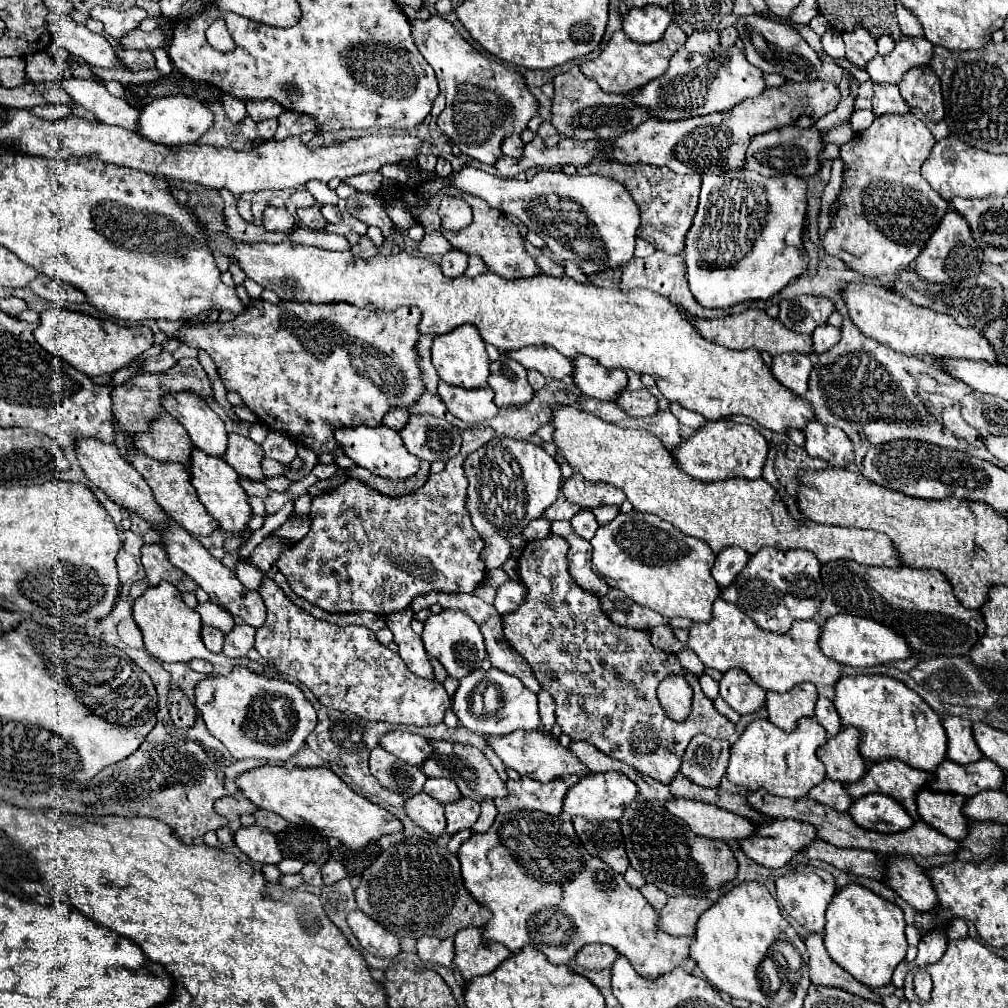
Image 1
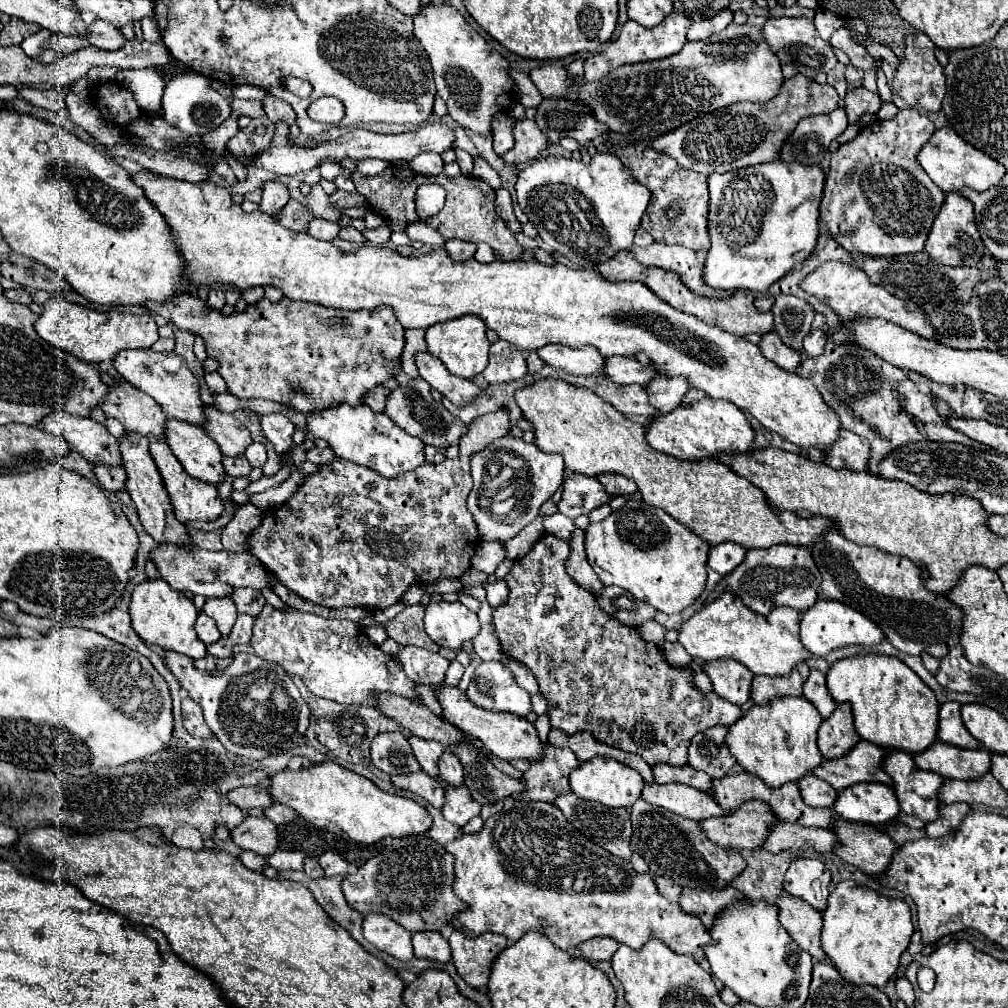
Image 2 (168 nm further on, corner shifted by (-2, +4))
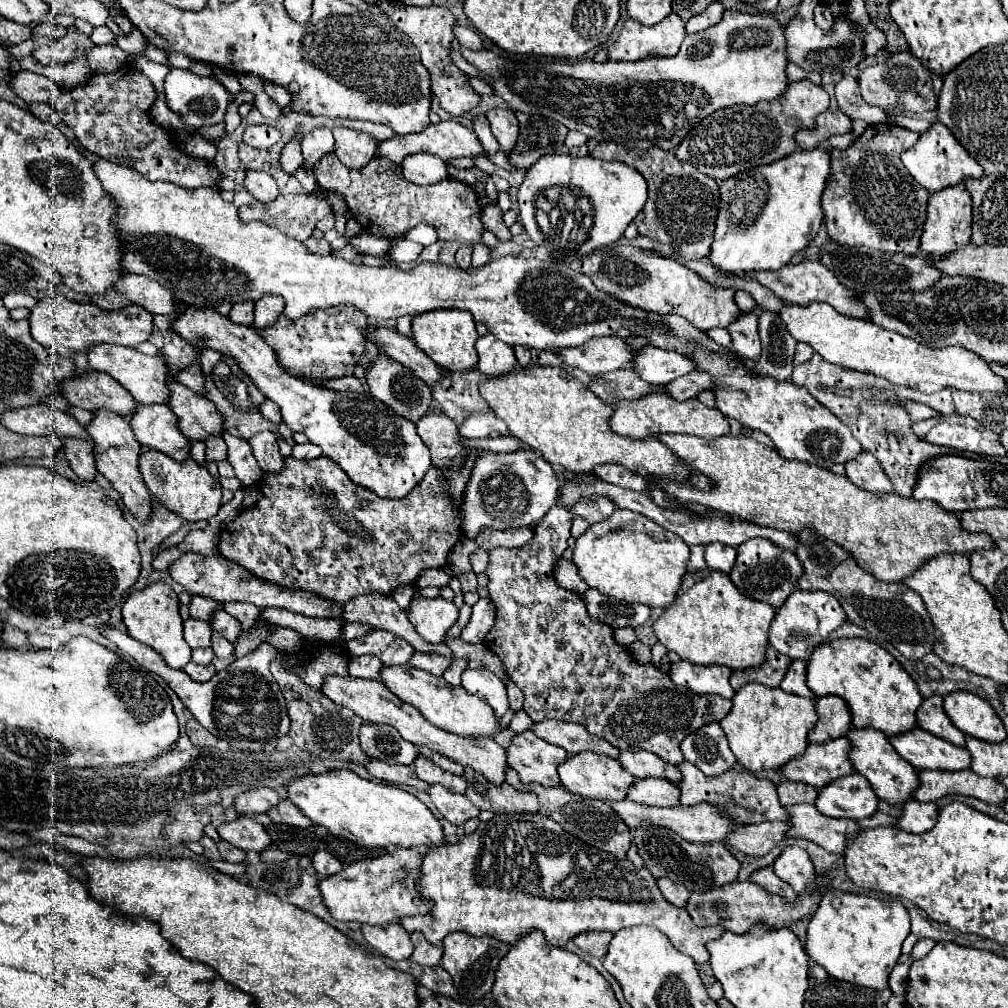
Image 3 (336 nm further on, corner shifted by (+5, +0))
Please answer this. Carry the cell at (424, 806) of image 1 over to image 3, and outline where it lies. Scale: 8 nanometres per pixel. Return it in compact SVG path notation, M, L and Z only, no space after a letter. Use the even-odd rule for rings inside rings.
M370 759L370 763L366 765L366 769L370 769L370 775L376 777L380 783L386 783L386 785L410 785L410 787L416 787L418 791L428 791L430 785L420 781L414 773L412 767L406 767L406 765L388 765L384 761L376 761L376 759Z

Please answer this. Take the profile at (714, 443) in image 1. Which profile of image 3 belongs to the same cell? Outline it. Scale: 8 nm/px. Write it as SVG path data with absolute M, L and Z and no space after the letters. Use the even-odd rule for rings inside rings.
M656 391L640 401L620 401L620 405L616 405L614 417L610 419L610 427L618 435L634 437L634 439L658 437L660 433L684 433L684 435L696 435L704 439L718 439L730 433L730 423L718 409L706 407L698 399L680 403L670 399L662 391Z

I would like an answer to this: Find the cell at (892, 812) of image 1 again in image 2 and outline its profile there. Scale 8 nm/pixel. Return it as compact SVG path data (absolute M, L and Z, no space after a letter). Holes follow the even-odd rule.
M855 783L837 793L833 809L847 821L883 825L897 817L899 803L889 785Z

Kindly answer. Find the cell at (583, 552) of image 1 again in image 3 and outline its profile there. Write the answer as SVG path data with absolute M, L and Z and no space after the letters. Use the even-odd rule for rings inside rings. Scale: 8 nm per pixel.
M560 559L554 567L554 579L558 581L558 585L562 585L568 591L574 591L578 595L582 595L588 585L582 581L582 577L578 575L578 567L574 565L574 561L568 559Z

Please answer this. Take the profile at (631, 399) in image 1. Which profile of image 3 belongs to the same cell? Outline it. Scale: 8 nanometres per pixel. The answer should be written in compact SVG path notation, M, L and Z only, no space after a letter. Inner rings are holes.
M688 373L686 377L678 377L672 383L668 383L662 391L670 393L670 397L674 397L676 401L686 401L696 397L700 391L708 389L712 385L712 379L706 373Z

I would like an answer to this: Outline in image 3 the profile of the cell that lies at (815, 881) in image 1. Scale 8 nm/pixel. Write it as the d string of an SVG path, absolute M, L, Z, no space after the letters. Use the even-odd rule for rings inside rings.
M796 845L792 847L786 847L782 851L782 855L776 859L774 863L774 873L784 879L786 883L790 883L796 893L806 893L806 895L812 895L818 885L816 885L816 871L814 871L814 865L808 857L808 853Z

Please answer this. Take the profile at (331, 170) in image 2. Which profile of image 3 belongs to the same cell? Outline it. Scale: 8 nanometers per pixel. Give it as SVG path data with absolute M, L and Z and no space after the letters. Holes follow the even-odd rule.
M326 127L314 129L310 135L306 135L306 139L302 141L302 157L304 157L304 167L314 171L314 167L318 167L320 159L326 157L328 153L334 151L334 137L332 131L328 131Z

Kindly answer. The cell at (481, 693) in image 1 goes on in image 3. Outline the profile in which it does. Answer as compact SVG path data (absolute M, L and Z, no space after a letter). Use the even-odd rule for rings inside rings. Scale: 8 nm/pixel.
M468 669L462 675L462 687L476 697L482 697L496 713L496 717L502 717L510 705L506 695L506 685L488 669Z

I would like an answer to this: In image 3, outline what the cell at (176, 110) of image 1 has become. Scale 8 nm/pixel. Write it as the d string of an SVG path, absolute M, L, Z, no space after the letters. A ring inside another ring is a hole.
M148 45L146 57L168 67L168 75L164 81L166 103L168 103L170 111L178 113L178 117L182 119L184 125L188 125L192 129L200 129L200 127L208 127L208 125L216 125L216 123L224 121L224 113L228 107L228 95L226 95L226 89L222 83L212 81L210 77L200 77L200 75L192 73L190 69L178 69L174 65L170 65L166 53L158 51L158 47L154 47L154 45Z

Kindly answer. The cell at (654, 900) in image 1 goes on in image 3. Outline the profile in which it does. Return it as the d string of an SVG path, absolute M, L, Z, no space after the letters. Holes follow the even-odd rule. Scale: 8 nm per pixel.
M658 879L658 887L660 887L662 895L666 897L666 901L670 901L674 907L684 907L690 897L690 893L684 885L672 883L670 879Z

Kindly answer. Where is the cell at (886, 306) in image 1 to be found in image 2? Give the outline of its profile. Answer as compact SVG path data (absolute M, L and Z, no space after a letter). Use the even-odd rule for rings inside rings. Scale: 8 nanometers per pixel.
M839 261L823 263L801 281L801 289L805 293L821 299L825 305L829 305L843 321L847 321L849 317L883 317L907 331L921 335L921 337L935 339L933 327L929 325L929 321L925 321L923 311L913 301L903 301L903 299L893 297L891 293L881 289L881 285L873 285L869 281L869 277L865 277L865 273L853 265L839 263Z

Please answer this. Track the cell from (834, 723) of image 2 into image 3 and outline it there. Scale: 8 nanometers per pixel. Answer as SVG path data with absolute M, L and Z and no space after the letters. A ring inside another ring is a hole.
M826 695L816 699L816 713L818 713L818 723L810 731L810 737L808 737L810 743L822 745L826 741L846 737L848 729L852 727L848 705L836 695Z

